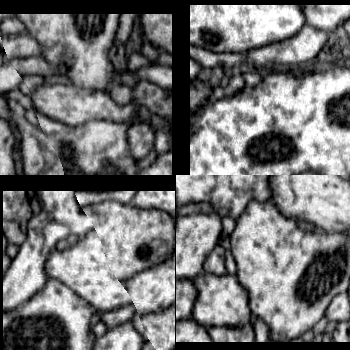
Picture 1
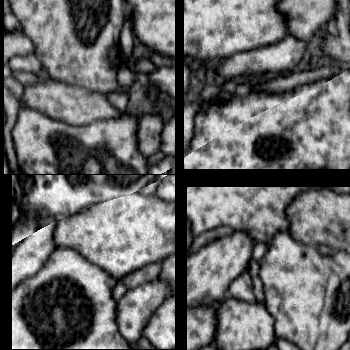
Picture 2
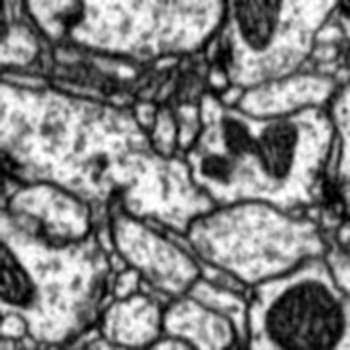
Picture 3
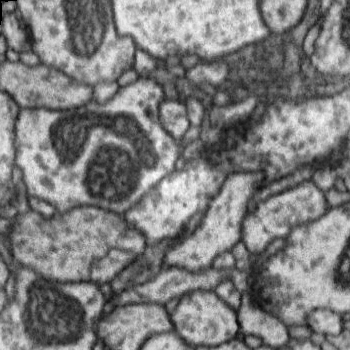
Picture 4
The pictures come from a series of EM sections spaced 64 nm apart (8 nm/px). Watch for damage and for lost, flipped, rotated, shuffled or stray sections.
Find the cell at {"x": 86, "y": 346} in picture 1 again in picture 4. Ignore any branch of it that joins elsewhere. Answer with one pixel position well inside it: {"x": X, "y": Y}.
{"x": 41, "y": 345}

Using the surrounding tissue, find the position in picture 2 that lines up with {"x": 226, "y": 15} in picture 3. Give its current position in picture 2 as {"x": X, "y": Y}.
{"x": 117, "y": 19}

